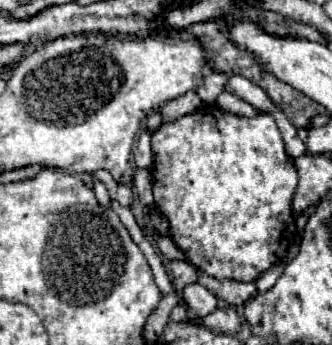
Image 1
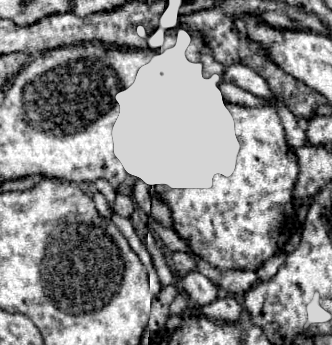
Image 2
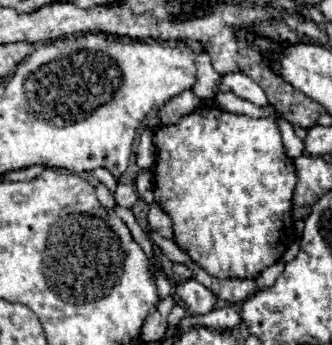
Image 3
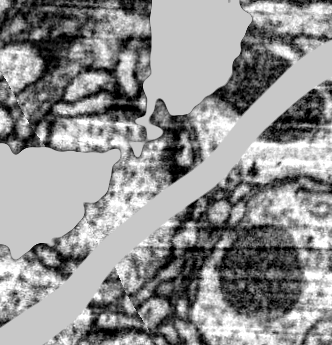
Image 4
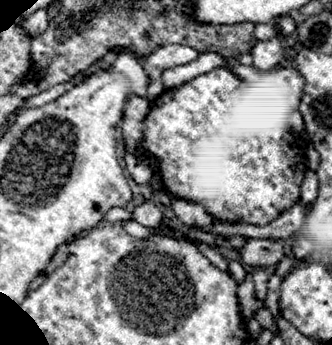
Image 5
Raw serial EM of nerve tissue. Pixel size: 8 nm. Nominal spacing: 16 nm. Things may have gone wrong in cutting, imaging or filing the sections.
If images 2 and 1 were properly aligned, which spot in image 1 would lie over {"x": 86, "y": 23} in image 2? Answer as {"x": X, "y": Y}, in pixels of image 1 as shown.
{"x": 87, "y": 13}

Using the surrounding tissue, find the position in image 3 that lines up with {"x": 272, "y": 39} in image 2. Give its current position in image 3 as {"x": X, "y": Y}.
{"x": 271, "y": 49}

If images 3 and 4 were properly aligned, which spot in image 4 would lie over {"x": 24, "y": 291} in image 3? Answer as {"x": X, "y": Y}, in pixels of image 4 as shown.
{"x": 319, "y": 307}

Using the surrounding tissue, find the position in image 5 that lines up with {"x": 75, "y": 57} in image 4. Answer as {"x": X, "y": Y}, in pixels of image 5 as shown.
{"x": 165, "y": 30}

